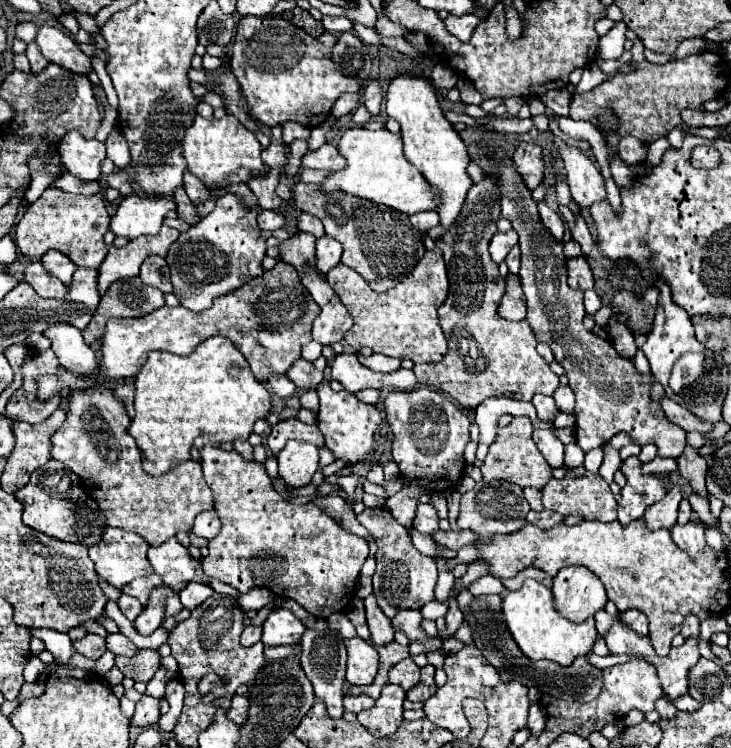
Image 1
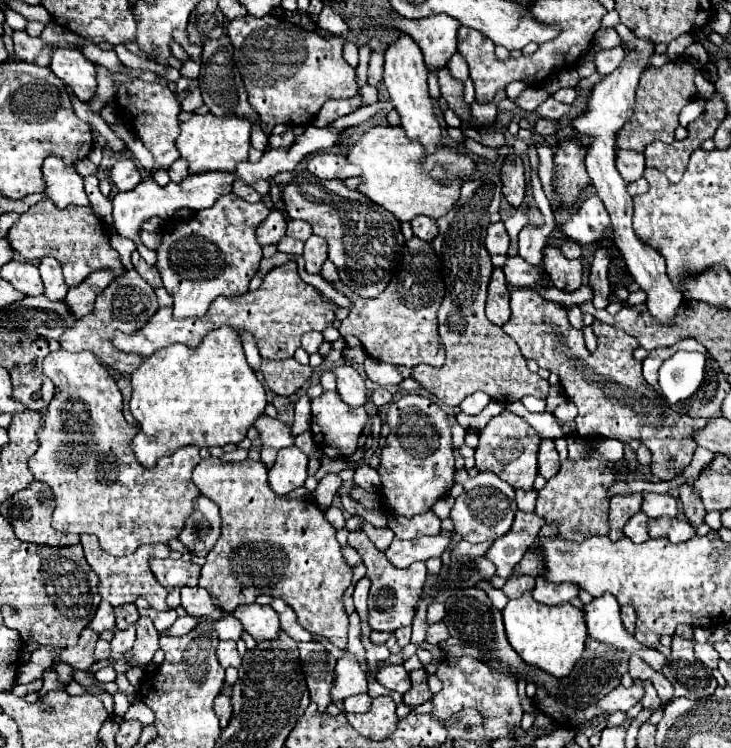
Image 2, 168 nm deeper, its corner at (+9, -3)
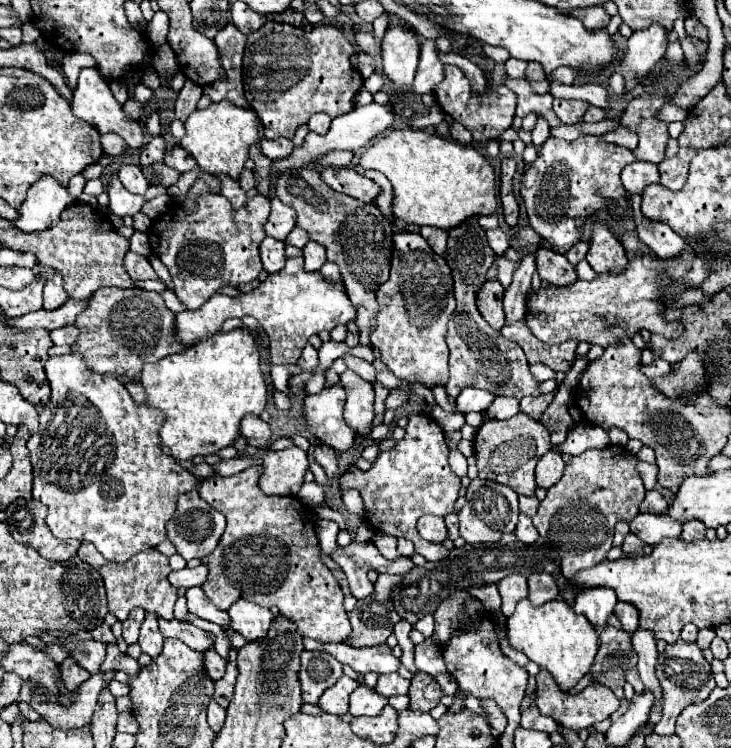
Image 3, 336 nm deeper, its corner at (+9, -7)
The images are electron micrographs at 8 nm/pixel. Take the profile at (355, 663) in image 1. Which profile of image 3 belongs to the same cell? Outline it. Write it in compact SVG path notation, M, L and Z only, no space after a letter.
M343 674L341 680L337 680L337 684L333 684L323 692L319 706L329 714L337 714L337 716L345 714L349 710L349 696L357 686L359 686L357 680Z

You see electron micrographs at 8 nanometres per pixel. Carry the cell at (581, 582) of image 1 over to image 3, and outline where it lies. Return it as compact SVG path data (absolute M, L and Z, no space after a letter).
M539 572L529 576L529 600L533 606L541 606L559 596L559 588L551 574Z

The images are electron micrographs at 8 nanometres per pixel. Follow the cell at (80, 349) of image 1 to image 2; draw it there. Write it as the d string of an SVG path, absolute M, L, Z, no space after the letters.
M51 352L43 360L43 372L55 384L55 398L41 416L41 430L37 432L39 450L29 458L29 470L37 482L47 484L53 492L53 528L57 532L95 534L101 548L113 556L127 556L143 544L167 544L171 538L177 538L199 496L197 486L191 482L191 472L201 460L200 448L180 448L171 458L157 460L155 468L143 468L131 450L131 440L139 428L123 418L121 392L93 352Z

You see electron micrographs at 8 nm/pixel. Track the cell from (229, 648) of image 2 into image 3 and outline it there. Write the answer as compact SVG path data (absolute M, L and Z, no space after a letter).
M213 648L209 652L205 652L205 670L211 676L211 680L219 680L225 674L227 668L227 660L217 656L217 652L213 652Z

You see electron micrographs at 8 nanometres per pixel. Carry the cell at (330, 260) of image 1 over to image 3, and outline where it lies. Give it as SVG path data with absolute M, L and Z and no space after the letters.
M309 240L303 250L305 250L305 270L307 272L317 272L327 262L325 248L321 248L321 244Z

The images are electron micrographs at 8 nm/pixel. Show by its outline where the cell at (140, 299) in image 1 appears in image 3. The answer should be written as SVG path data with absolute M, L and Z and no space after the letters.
M99 288L91 296L85 312L77 318L79 338L71 346L71 352L83 354L93 372L139 378L143 364L183 350L183 346L173 340L173 312L165 308L157 292L151 294L151 298L143 298L141 292L139 288Z

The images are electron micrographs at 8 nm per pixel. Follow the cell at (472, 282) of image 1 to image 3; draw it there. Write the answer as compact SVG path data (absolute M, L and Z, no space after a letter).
M473 216L449 230L447 240L447 264L453 276L457 308L449 316L447 346L449 346L449 382L447 396L457 398L463 388L481 388L491 394L511 396L521 400L523 396L539 396L539 382L529 372L529 362L515 342L503 338L497 330L485 324L485 318L477 312L477 288L485 284L485 274L495 262L495 252L485 240L485 230L479 226L479 216Z

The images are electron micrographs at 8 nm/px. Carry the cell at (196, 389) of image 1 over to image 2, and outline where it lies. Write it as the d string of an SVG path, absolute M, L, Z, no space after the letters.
M231 326L215 328L207 332L197 348L187 348L183 344L171 344L157 350L153 356L145 358L141 366L131 374L133 396L131 396L131 414L139 422L139 432L131 442L131 450L143 466L153 466L159 458L175 454L183 446L211 448L237 444L247 436L247 430L263 414L267 400L265 388L257 380L253 368L247 364L241 338Z

